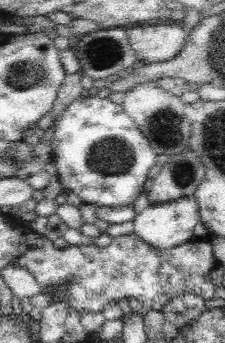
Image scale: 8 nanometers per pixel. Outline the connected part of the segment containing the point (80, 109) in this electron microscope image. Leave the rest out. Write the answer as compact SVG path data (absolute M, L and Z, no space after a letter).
M105 94L78 97L67 105L54 124L51 147L52 160L57 165L58 179L64 190L71 190L81 198L83 204L97 207L133 206L135 200L144 192L143 183L147 181L150 169L156 165L158 156L124 107L111 102Z

